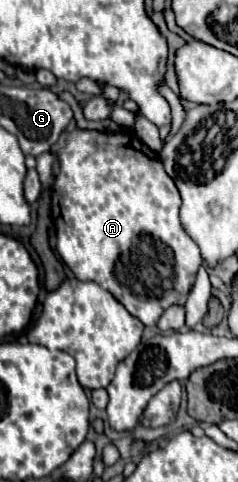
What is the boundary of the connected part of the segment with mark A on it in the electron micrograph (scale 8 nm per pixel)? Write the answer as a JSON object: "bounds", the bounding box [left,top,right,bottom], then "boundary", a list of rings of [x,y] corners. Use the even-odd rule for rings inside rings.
{"bounds":[50,129,202,327],"boundary":[[[74,129],[72,133],[64,131],[60,135],[60,141],[50,151],[56,153],[58,159],[60,159],[60,173],[56,175],[56,181],[52,185],[52,217],[54,217],[54,223],[56,223],[56,237],[58,237],[56,251],[62,257],[62,261],[72,269],[72,273],[76,275],[76,279],[98,283],[102,289],[110,291],[116,301],[120,301],[134,317],[138,317],[148,327],[156,325],[158,319],[160,319],[160,315],[168,307],[172,307],[172,305],[184,305],[186,297],[188,297],[188,293],[190,293],[190,289],[194,285],[198,267],[202,265],[202,257],[200,257],[200,251],[198,251],[196,243],[182,229],[182,223],[180,223],[180,217],[178,217],[180,203],[182,203],[180,201],[180,193],[178,193],[174,181],[164,171],[164,167],[162,167],[160,159],[156,157],[156,153],[150,151],[132,133],[126,133],[126,131],[122,131],[122,133],[98,133],[98,131],[82,131],[82,129]]]}

